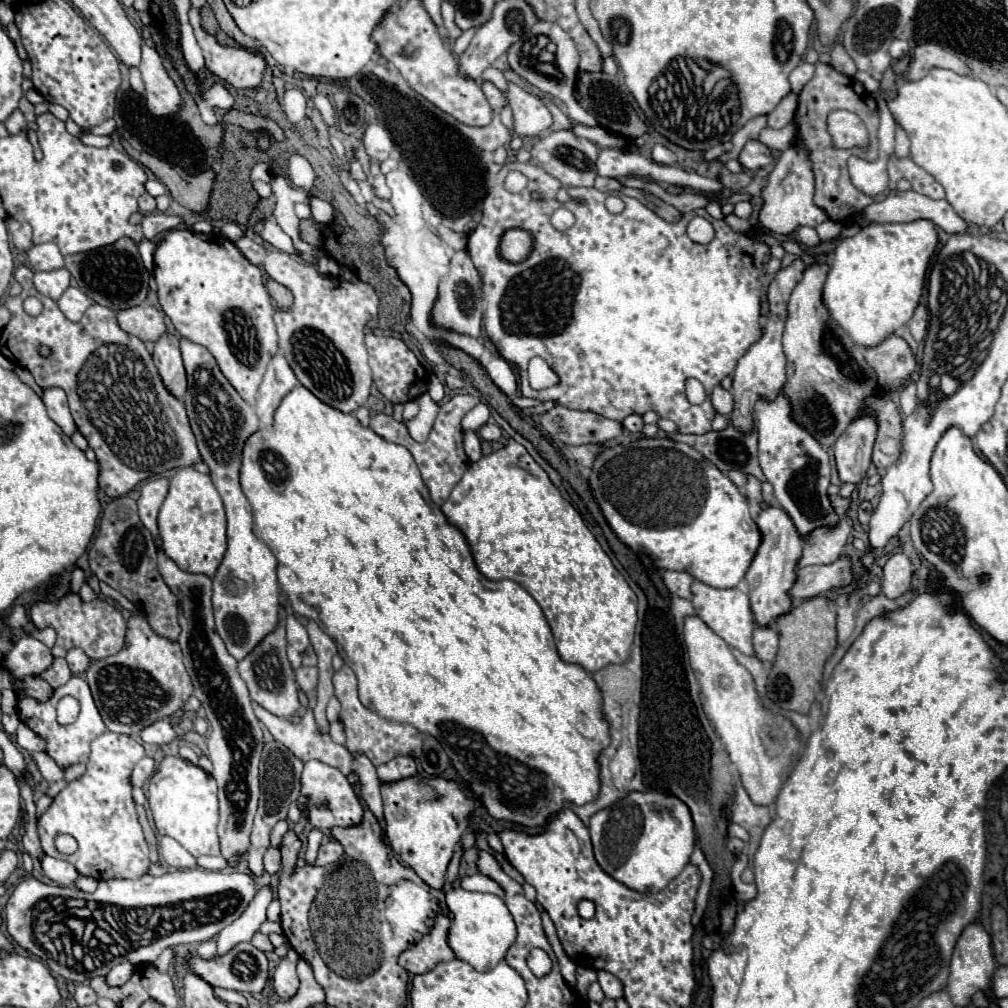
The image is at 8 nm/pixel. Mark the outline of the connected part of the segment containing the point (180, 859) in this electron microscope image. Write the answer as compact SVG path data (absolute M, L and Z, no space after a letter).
M162 837L160 839L160 855L166 861L166 865L170 865L170 867L176 867L176 869L196 867L196 859L172 837Z

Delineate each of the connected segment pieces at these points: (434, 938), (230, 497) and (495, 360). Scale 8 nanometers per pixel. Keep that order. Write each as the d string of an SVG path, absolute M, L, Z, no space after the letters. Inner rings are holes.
M448 917L436 919L432 931L424 935L424 939L416 941L412 947L408 947L398 955L398 965L402 965L408 973L418 975L434 969L434 965L440 961L454 959L454 953L446 941L448 927L450 927Z
M180 339L182 359L188 373L188 391L184 405L190 427L196 435L202 461L210 467L210 477L222 495L228 517L228 551L216 571L212 587L212 607L216 617L216 631L222 637L228 653L240 661L250 655L254 647L272 633L278 623L278 579L276 557L252 531L252 507L242 493L238 471L244 441L260 429L260 421L252 405L248 405L236 389L220 373L214 357L202 347Z
M500 355L492 357L492 361L486 365L486 373L500 387L502 393L506 393L508 397L516 397L516 389L518 389L516 375L512 373L510 365Z

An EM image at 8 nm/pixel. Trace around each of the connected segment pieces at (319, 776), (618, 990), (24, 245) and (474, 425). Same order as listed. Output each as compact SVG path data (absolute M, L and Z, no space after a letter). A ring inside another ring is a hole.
M308 761L304 763L302 773L302 793L310 797L310 813L308 821L316 829L332 829L332 827L354 827L362 823L364 809L358 801L358 795L354 793L354 787L348 783L348 779L334 767L320 763L320 761Z
M598 971L598 983L600 983L600 987L602 987L602 991L604 991L604 995L606 995L608 999L618 999L618 997L622 997L622 983L620 983L620 979L614 977L612 973L608 973L608 971Z
M8 219L6 227L8 227L8 233L10 233L16 249L26 251L26 249L32 247L32 227L28 223L20 223L16 219Z
M478 405L462 419L462 429L464 431L478 431L488 419L490 419L488 405Z

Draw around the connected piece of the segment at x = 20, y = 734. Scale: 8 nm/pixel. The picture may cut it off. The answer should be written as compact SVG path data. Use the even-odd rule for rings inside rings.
M22 723L16 731L16 741L22 749L26 751L44 751L44 739L40 739L40 735L36 735L26 723Z

